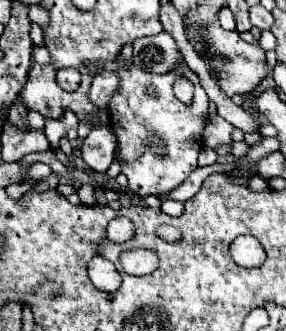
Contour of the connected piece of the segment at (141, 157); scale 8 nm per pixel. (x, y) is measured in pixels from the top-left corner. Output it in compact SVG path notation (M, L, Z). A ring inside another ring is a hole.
M182 60L182 64L168 74L148 74L130 64L118 70L118 78L120 84L108 102L108 116L110 126L118 136L120 164L122 172L128 176L128 190L138 196L158 196L170 192L198 166L196 160L202 150L202 130L208 122L208 96L198 82L198 74L192 72ZM178 76L186 76L196 86L190 106L182 104L172 92ZM146 86L156 86L158 96L148 96Z

